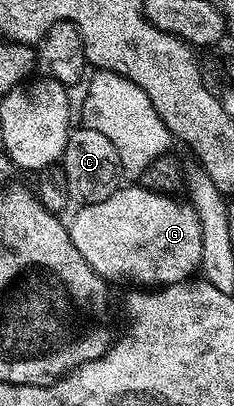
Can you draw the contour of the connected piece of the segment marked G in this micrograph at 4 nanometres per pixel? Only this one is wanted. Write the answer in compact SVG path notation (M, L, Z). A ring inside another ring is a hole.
M137 184L123 185L108 200L77 207L68 229L80 256L104 280L161 288L185 282L202 265L200 220L189 201L157 194Z

